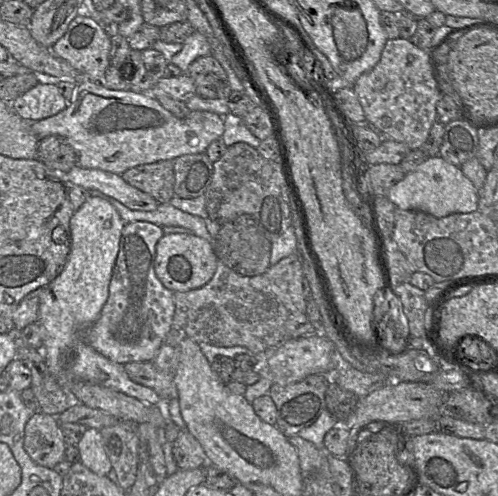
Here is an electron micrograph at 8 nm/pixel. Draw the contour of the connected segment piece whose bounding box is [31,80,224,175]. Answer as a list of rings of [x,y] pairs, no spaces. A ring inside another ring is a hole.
[[[82,81],[76,86],[72,102],[54,116],[31,123],[31,130],[39,137],[59,136],[71,143],[77,152],[77,164],[83,168],[100,169],[122,175],[130,168],[161,160],[174,160],[186,154],[204,153],[224,133],[223,117],[208,111],[191,111],[186,118],[178,118],[165,109],[151,93],[133,90],[108,89],[100,81]]]

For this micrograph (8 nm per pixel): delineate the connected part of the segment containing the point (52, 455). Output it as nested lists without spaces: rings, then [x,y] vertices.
[[[37,411],[24,429],[24,449],[37,464],[53,468],[65,456],[66,443],[55,416]]]

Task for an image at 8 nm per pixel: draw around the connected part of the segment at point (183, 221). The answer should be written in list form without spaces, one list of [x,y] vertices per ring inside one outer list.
[[[113,198],[107,200],[116,208],[125,223],[146,221],[163,228],[165,234],[194,234],[206,239],[214,250],[214,238],[208,232],[205,219],[186,213],[170,203],[159,204],[153,211],[139,211],[127,208]]]

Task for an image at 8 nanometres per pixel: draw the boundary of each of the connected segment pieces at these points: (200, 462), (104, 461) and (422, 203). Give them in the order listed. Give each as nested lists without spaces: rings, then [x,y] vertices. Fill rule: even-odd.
[[[186,429],[172,443],[174,459],[180,470],[193,470],[208,464],[204,449],[197,439]]]
[[[87,428],[77,445],[81,463],[98,475],[107,476],[112,466],[100,430]]]
[[[440,155],[429,157],[414,171],[393,185],[386,197],[403,210],[418,210],[437,218],[455,213],[470,213],[478,210],[479,193],[474,184],[455,166]]]

